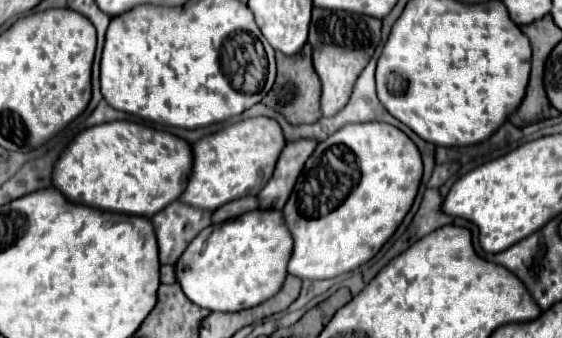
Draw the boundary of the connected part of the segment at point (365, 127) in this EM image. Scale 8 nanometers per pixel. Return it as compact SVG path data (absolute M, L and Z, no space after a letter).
M383 122L347 124L319 142L283 208L293 236L287 272L301 280L325 280L371 260L409 212L421 174L417 146L399 128Z

